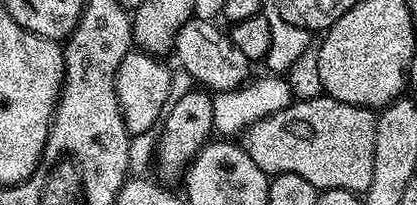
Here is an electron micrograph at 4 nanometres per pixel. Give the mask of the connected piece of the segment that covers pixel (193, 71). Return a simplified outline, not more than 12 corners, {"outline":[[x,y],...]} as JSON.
{"outline":[[192,17],[172,48],[195,84],[217,93],[251,78],[218,23]]}

